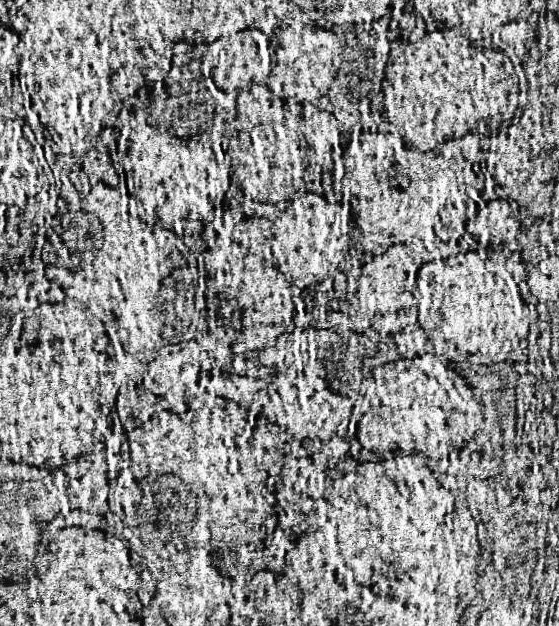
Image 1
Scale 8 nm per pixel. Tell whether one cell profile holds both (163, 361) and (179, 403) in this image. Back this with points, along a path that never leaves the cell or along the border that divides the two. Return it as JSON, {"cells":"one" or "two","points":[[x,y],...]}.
{"cells":"one","points":[[178,394]]}

